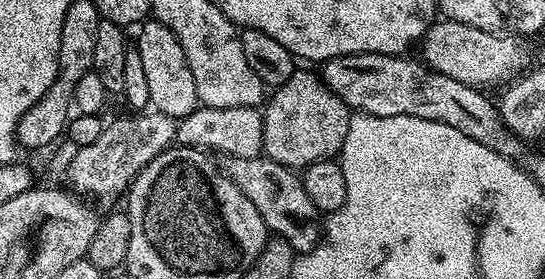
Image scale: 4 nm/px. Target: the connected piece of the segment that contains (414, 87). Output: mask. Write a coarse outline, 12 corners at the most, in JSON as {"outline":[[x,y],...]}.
{"outline":[[407,55],[322,62],[352,111],[449,123],[506,154],[482,88]]}

